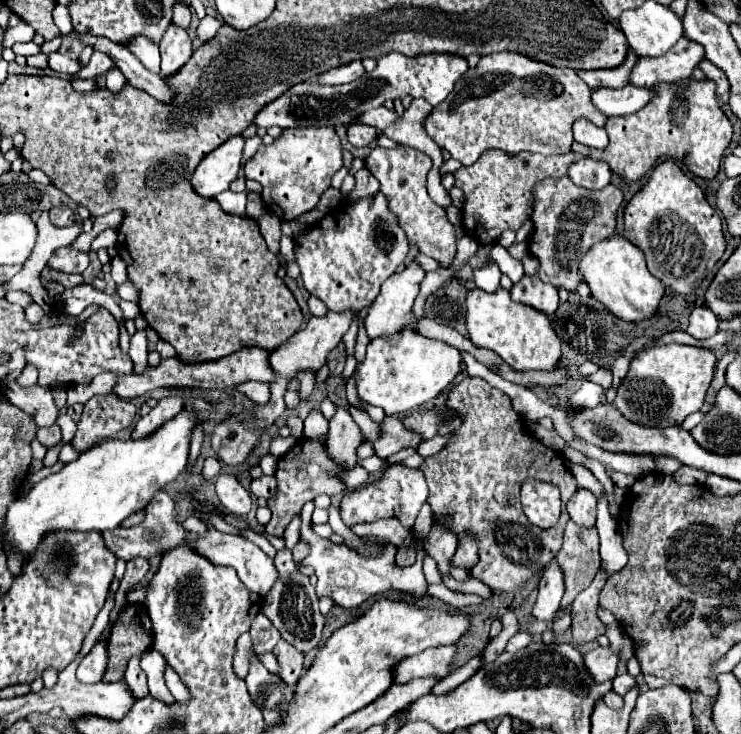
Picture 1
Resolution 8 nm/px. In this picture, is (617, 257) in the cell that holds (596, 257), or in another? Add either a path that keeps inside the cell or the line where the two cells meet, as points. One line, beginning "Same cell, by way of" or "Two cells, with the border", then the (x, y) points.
Same cell, by way of (606, 256)

